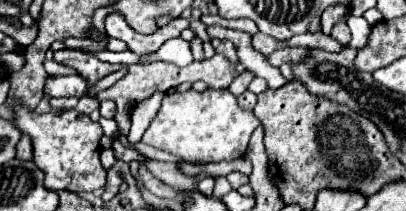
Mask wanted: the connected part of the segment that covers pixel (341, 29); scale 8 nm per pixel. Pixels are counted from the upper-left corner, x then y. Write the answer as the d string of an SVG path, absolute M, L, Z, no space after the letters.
M338 22L338 24L332 28L332 38L346 46L346 44L350 42L350 28L348 28L348 24L346 24L346 22Z

